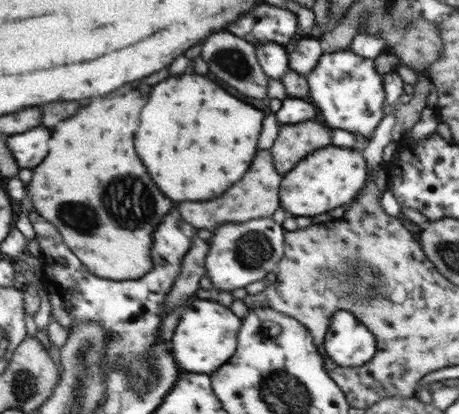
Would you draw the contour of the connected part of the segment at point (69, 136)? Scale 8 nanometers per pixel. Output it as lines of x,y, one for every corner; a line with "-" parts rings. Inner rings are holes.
131,90
127,94
119,94
113,98
95,98
89,106
81,108
73,118
61,122
51,138
51,154
45,158
45,162
35,170
33,180
29,182
29,194
32,196
34,208
38,210
41,216
44,216
49,222
59,229
64,243
71,247
71,250
88,266
91,272
99,275
101,278
111,279
112,281
128,281
137,280
146,276
151,269
154,268
154,259
151,254
151,246
153,246
153,232
157,230
157,226
163,222
163,218
167,216
167,212
173,208
173,202
159,190
159,186
151,180
147,166
143,164
143,160
139,158
137,150
135,150
135,132
139,130
139,114
143,110
143,106
147,104
147,94
143,90

